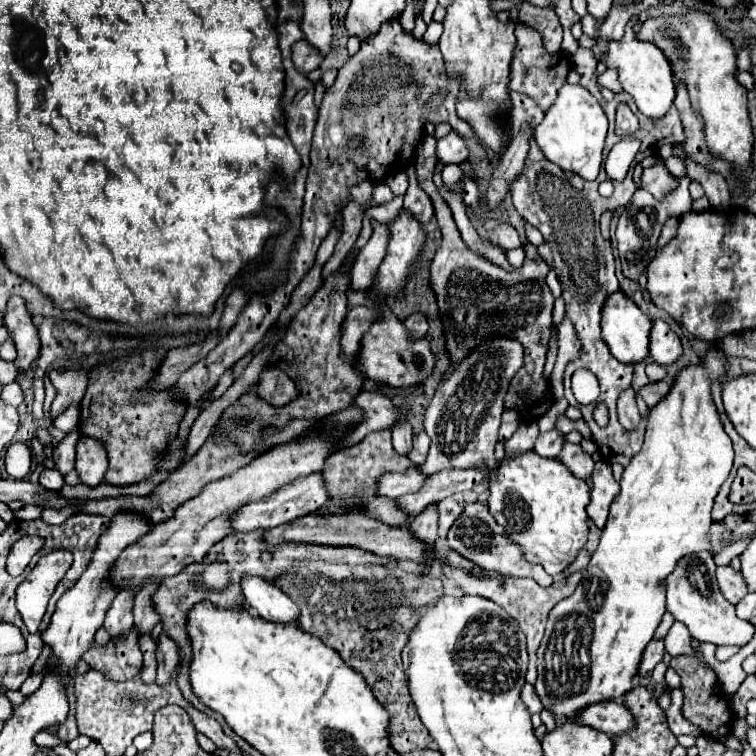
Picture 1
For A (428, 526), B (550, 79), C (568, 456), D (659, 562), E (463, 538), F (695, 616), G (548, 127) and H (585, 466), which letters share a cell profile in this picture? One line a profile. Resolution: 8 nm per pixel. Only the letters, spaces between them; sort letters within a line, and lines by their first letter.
A
B
C H
D
E
F
G

